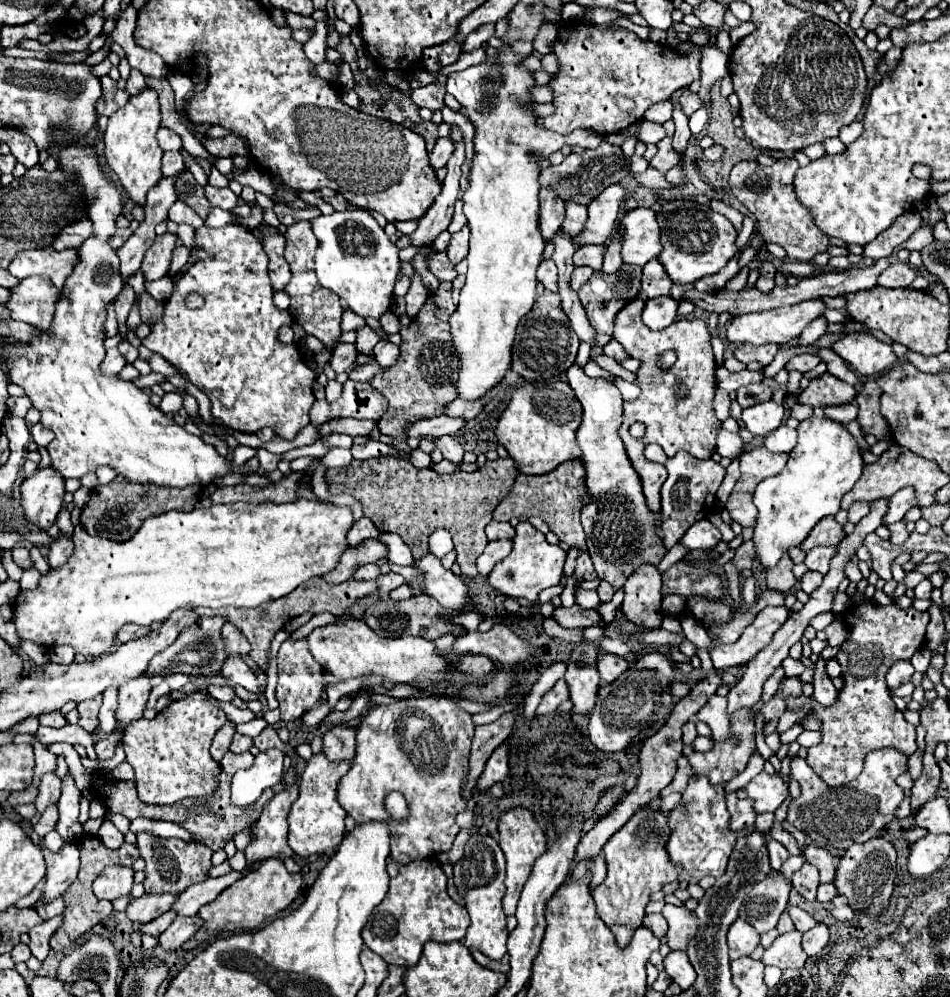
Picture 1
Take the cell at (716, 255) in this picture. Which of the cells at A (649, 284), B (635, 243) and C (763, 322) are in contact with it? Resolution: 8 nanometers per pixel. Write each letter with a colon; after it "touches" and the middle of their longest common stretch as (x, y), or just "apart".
A: touches (665, 271)
B: touches (659, 235)
C: apart

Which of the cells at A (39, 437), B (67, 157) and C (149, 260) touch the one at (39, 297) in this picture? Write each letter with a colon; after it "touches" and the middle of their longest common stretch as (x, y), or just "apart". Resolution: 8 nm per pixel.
A: apart
B: touches (54, 312)
C: apart

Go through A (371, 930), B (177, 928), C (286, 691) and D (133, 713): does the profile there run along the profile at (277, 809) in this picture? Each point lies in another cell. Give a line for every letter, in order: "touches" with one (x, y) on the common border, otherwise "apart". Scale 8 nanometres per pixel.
A: apart
B: apart
C: apart
D: apart

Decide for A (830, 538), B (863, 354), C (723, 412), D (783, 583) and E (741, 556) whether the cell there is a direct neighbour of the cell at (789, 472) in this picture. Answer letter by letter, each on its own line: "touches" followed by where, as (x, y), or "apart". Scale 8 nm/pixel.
A: touches (814, 526)
B: apart
C: apart
D: touches (778, 561)
E: touches (754, 551)

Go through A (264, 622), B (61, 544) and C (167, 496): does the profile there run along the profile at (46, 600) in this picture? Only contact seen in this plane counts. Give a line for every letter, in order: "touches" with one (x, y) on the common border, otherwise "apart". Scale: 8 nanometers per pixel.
A: touches (301, 584)
B: touches (70, 555)
C: touches (138, 527)

